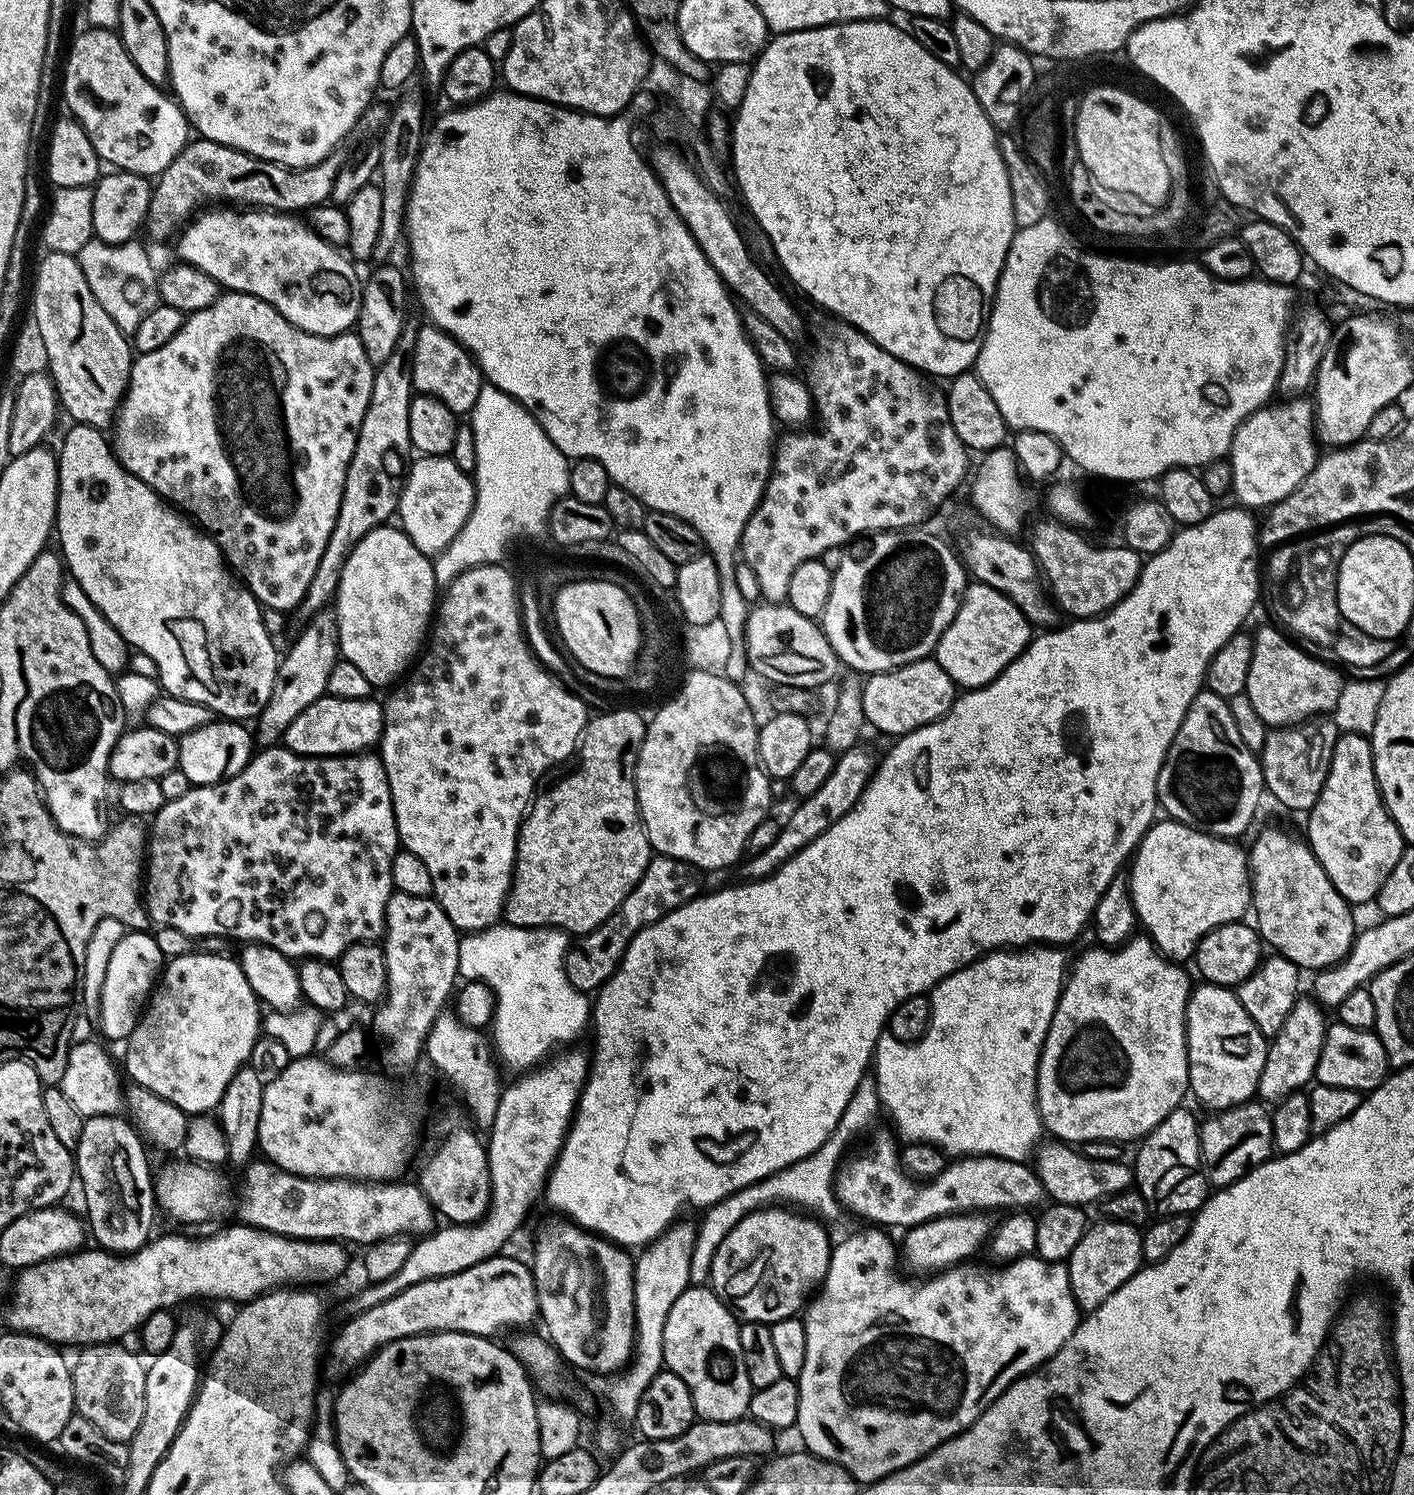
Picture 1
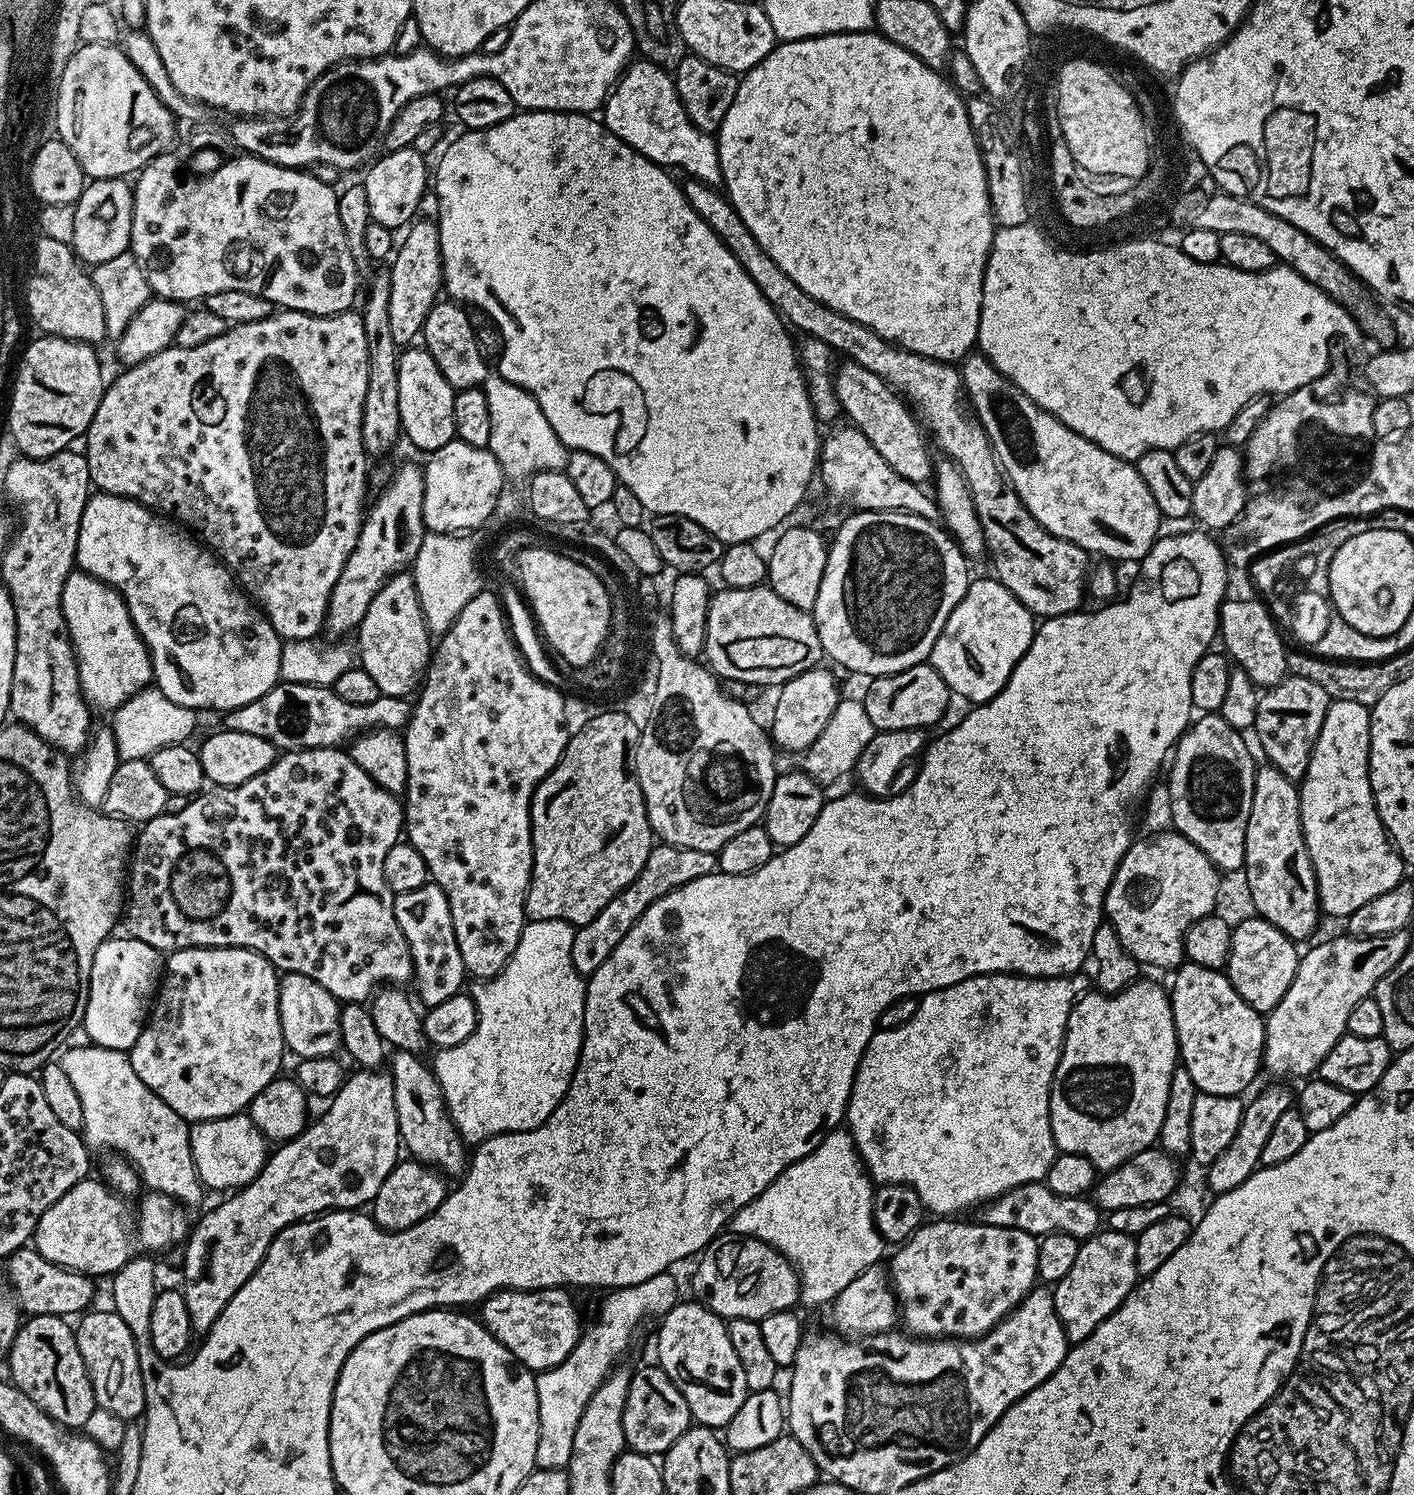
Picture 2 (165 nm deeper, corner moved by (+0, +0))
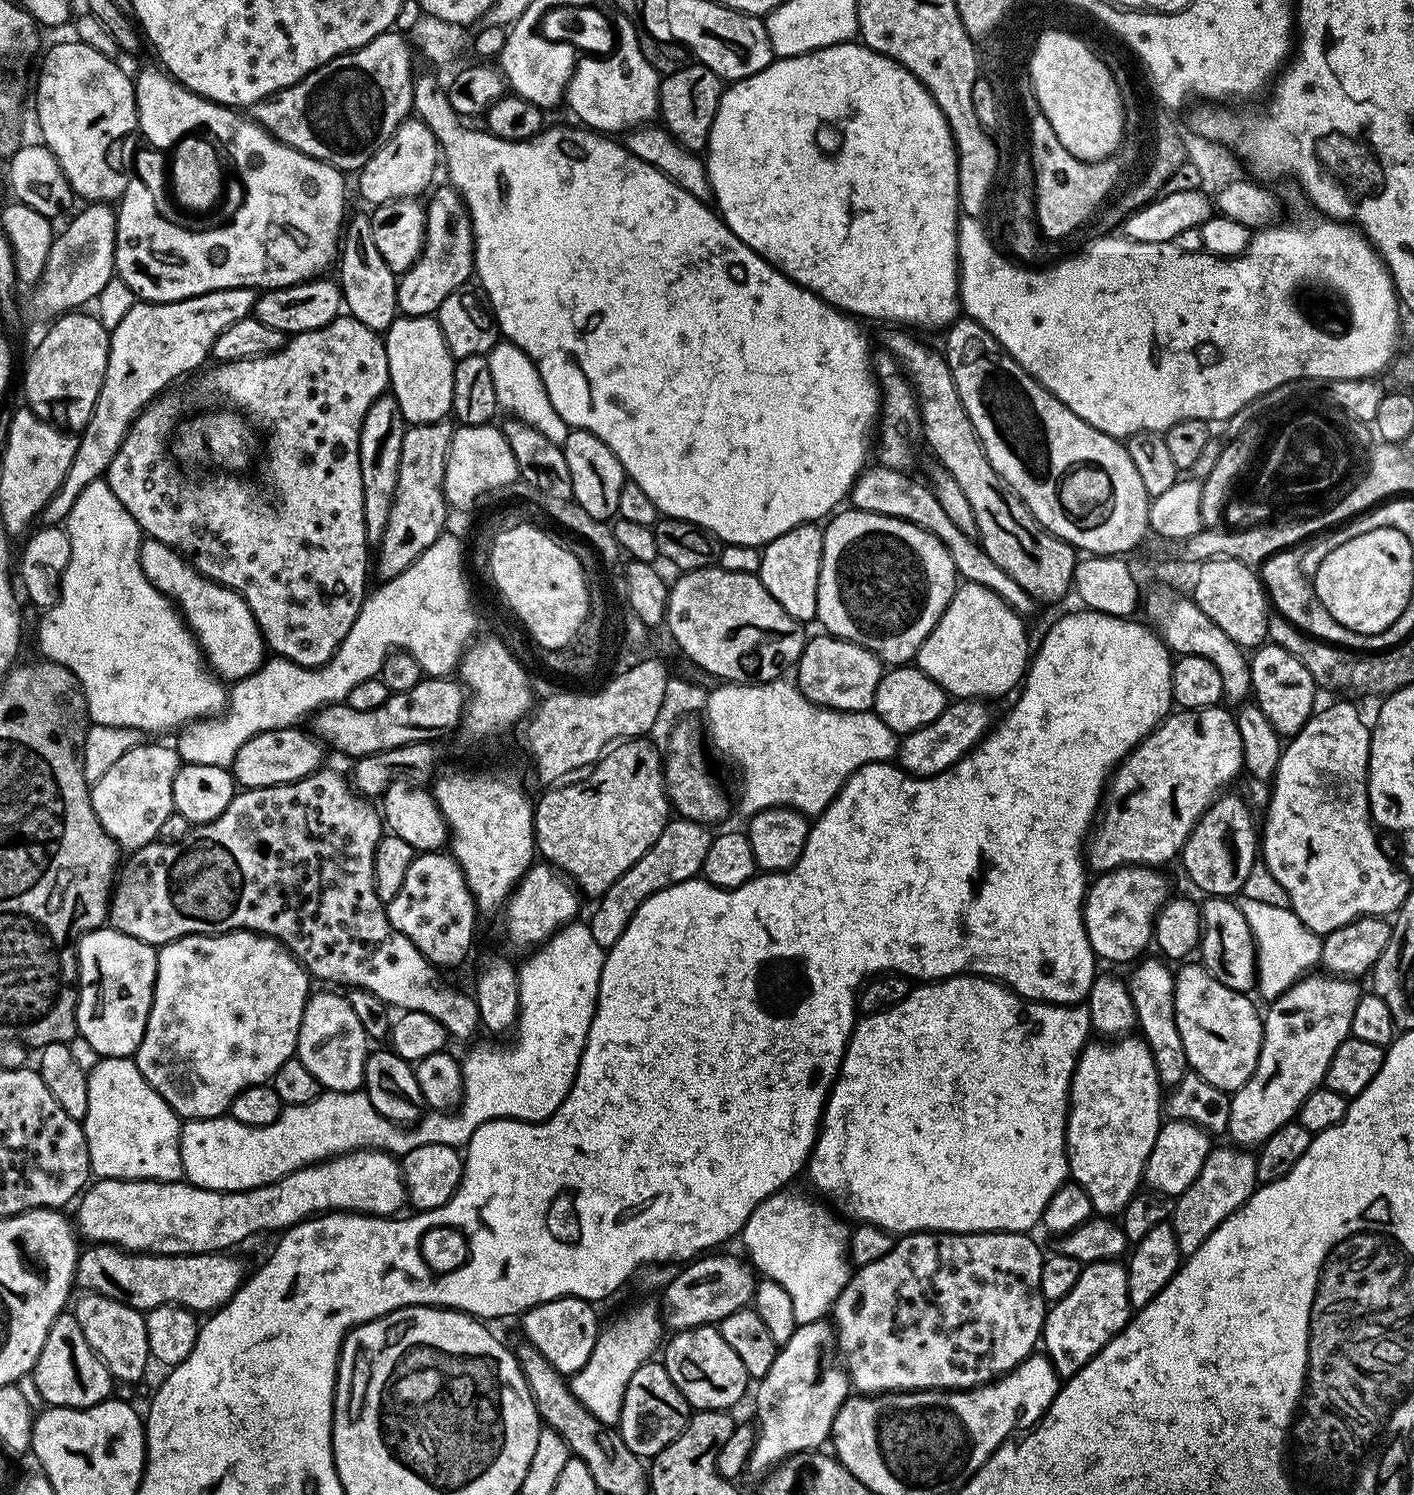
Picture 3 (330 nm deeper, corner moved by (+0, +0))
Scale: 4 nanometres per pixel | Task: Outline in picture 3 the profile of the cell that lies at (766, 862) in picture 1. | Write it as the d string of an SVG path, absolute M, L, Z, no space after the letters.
M960 698L949 703L926 726L907 733L898 744L898 764L909 776L937 776L940 772L952 768L958 761L971 752L985 736L988 735L994 724L992 712L987 708L985 701L980 698Z

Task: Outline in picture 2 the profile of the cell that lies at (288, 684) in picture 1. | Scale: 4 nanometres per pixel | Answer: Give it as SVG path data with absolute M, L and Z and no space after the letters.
M419 463L404 464L383 485L380 497L371 501L367 509L363 524L360 525L358 542L346 558L346 566L342 566L342 574L338 574L338 582L334 582L334 590L330 594L328 614L324 618L323 631L329 632L332 638L344 638L348 631L359 629L366 610L370 610L370 602L374 602L374 594L382 590L384 583L398 572L405 571L409 566L415 565L416 555L426 538L424 519L422 518L422 490L424 489L424 470Z

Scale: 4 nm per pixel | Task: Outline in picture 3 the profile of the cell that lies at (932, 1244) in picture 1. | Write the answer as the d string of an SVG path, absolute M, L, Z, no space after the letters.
M827 1319L797 1324L790 1342L779 1345L774 1366L755 1388L754 1424L758 1431L746 1472L749 1477L763 1478L789 1456L819 1449L820 1443L831 1437L834 1418L850 1395L850 1381L838 1359L833 1325Z

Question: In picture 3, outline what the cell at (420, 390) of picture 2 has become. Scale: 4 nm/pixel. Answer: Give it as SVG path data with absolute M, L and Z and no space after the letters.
M397 315L395 322L388 327L384 336L386 358L388 359L388 382L390 395L396 399L400 412L409 425L433 424L444 420L451 413L454 398L454 361L446 342L442 338L442 330L436 325L432 316Z

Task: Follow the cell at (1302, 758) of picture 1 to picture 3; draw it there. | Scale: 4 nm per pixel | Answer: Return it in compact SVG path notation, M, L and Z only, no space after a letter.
M1265 642L1251 653L1250 678L1254 702L1260 707L1262 714L1270 718L1270 726L1274 726L1274 730L1282 738L1298 735L1306 726L1306 722L1312 719L1317 707L1318 686L1310 670L1306 670L1306 666L1302 666L1302 662L1294 658L1294 654L1282 650L1282 646Z

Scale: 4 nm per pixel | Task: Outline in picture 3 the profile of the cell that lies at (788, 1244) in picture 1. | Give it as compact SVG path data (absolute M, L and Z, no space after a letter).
M704 1254L693 1259L663 1285L661 1292L664 1293L661 1294L660 1300L658 1299L658 1307L665 1329L683 1330L716 1326L722 1318L753 1303L758 1283L753 1269L743 1259L740 1261L732 1256L716 1255L720 1254Z

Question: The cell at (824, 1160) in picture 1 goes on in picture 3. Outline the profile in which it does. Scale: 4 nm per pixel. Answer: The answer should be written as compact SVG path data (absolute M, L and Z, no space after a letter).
M792 1190L767 1196L754 1209L744 1223L742 1239L751 1267L790 1294L797 1324L809 1324L831 1313L832 1304L846 1286L850 1275L849 1233L846 1228L844 1232L845 1221L827 1203L811 1200L804 1192L788 1191Z

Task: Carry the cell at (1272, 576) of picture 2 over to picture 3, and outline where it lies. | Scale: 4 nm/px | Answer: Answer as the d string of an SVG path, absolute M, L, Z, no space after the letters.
M1285 550L1274 553L1259 565L1258 575L1264 585L1271 607L1279 615L1285 616L1291 624L1314 637L1315 640L1324 640L1327 644L1334 644L1341 648L1367 649L1369 647L1367 644L1372 644L1374 637L1342 626L1333 618L1330 610L1326 610L1326 606L1322 606L1322 602L1316 596L1316 589L1309 573L1302 570L1301 557L1299 551L1296 553L1296 550Z

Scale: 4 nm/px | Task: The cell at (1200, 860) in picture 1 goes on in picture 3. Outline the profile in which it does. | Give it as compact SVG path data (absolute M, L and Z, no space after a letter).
M1129 866L1097 875L1091 881L1084 898L1084 925L1092 951L1101 961L1124 964L1147 953L1144 951L1154 940L1156 915L1170 898L1168 880L1160 872L1156 866Z

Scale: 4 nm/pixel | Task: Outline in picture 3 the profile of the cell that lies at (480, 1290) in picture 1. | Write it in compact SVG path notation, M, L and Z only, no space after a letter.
M559 1296L557 1300L542 1302L523 1313L523 1339L536 1347L560 1375L571 1378L575 1372L582 1370L582 1366L586 1366L602 1327L601 1321L596 1321L596 1312L592 1308L595 1307L589 1301L577 1296Z

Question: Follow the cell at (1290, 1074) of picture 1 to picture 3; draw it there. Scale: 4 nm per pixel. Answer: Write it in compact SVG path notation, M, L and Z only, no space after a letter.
M1244 1146L1227 1147L1213 1147L1196 1181L1181 1196L1175 1197L1170 1223L1176 1232L1181 1253L1198 1250L1198 1246L1202 1246L1202 1242L1206 1242L1206 1238L1210 1238L1210 1234L1218 1230L1221 1222L1230 1218L1234 1210L1241 1208L1258 1187L1255 1155Z

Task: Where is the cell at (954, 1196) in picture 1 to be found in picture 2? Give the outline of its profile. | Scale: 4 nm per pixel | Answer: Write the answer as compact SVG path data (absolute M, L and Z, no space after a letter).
M1047 1183L1023 1184L996 1200L983 1205L983 1223L990 1226L1006 1226L1014 1230L1026 1230L1034 1237L1048 1236L1052 1232L1065 1232L1074 1238L1086 1241L1095 1236L1102 1228L1102 1212L1087 1195L1063 1196L1054 1194Z

